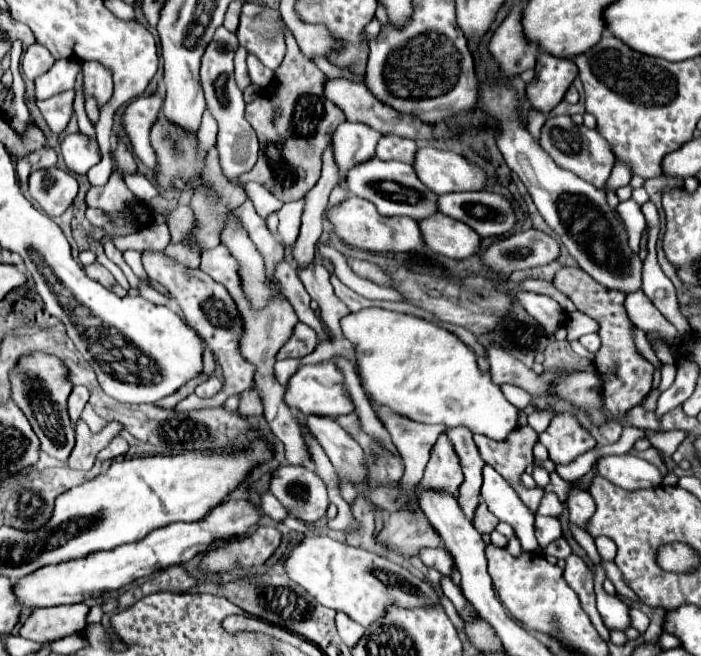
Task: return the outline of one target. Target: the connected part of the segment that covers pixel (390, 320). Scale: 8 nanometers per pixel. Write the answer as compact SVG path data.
M379 307L349 313L341 319L341 329L343 335L347 335L349 341L355 345L357 375L361 379L361 385L377 405L391 407L395 413L403 413L403 417L411 417L411 421L419 421L425 425L439 423L447 425L449 429L465 425L473 433L483 433L497 441L505 439L507 433L517 427L521 409L517 409L503 397L501 389L491 381L489 373L481 373L477 369L475 355L447 329L441 329L435 323L419 319L415 315L387 311Z

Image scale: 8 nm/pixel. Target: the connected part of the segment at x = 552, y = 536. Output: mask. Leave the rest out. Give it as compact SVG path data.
M537 515L535 517L535 535L537 535L537 541L541 547L549 545L551 541L559 539L563 535L563 527L561 527L561 521L557 517L541 517Z

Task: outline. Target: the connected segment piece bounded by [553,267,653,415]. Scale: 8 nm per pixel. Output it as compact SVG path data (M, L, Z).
M561 267L555 273L553 285L565 293L577 307L577 311L589 315L599 325L599 337L601 337L601 349L595 353L595 367L603 377L603 393L605 393L605 405L613 415L623 415L631 407L639 405L643 397L651 389L651 377L653 377L653 365L639 353L635 347L635 325L631 323L627 311L625 311L625 293L619 293L617 289L607 289L593 281L589 273L583 273L579 267Z

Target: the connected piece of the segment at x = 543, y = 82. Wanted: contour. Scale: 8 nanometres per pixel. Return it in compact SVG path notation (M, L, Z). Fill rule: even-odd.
M539 53L535 79L527 85L527 103L541 111L553 111L565 97L569 85L577 77L577 67L569 59L557 59L547 53Z

